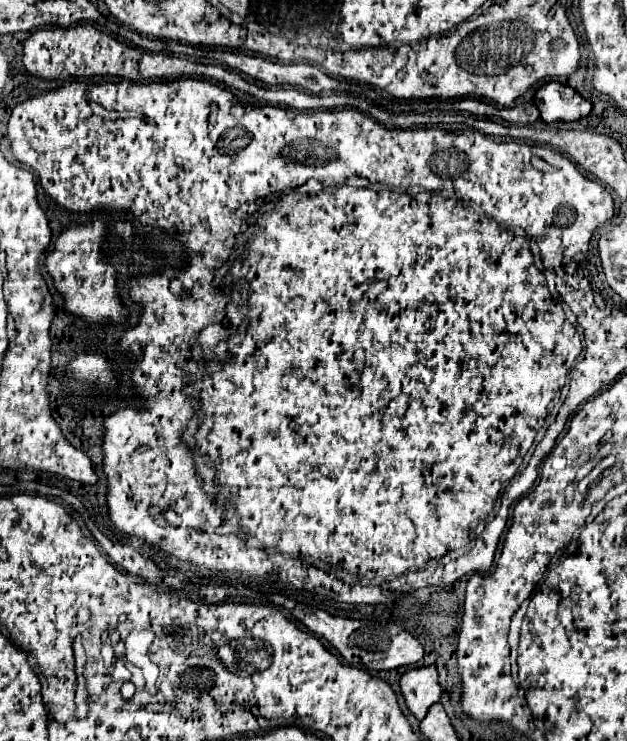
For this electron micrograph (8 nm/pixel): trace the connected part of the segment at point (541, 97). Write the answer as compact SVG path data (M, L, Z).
M545 83L535 91L533 97L535 107L541 113L541 119L545 123L553 121L577 121L581 117L587 117L591 111L591 103L583 99L577 91L573 91L569 85L563 83Z

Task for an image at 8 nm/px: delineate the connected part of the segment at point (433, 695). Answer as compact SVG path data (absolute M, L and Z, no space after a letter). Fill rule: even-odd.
M413 667L401 675L401 695L407 709L421 721L427 715L427 709L439 701L441 687L437 679L437 669L431 667Z

